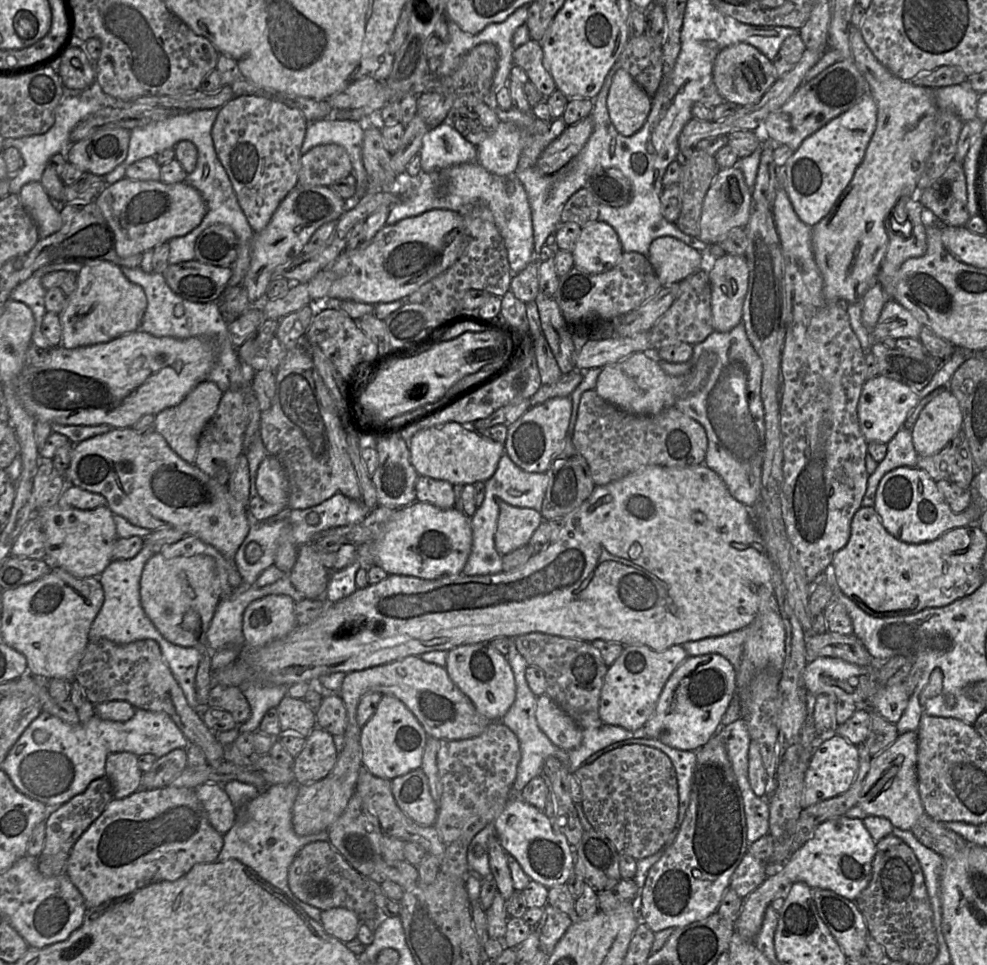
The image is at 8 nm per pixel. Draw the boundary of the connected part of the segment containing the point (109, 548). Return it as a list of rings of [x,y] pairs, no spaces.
[[[57,505],[38,511],[46,536],[46,557],[51,567],[59,567],[76,578],[99,577],[112,559],[118,539],[114,513],[106,506],[92,510],[62,509]]]

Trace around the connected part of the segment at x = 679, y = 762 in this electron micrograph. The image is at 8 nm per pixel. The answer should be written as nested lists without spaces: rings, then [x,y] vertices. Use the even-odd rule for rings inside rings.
[[[650,738],[629,739],[629,740],[623,740],[620,742],[616,742],[616,743],[611,744],[611,745],[607,746],[606,748],[598,751],[597,753],[593,754],[589,758],[587,758],[583,765],[592,764],[595,760],[597,760],[602,755],[604,755],[604,754],[612,751],[612,750],[615,750],[617,748],[626,746],[626,745],[646,745],[646,746],[657,748],[669,757],[669,759],[671,760],[672,765],[675,769],[676,776],[677,776],[677,783],[678,783],[678,796],[679,796],[679,808],[678,808],[678,810],[680,810],[680,813],[679,813],[678,819],[677,819],[677,821],[679,821],[677,826],[679,826],[679,827],[678,827],[678,830],[677,830],[677,833],[676,833],[674,839],[672,840],[672,842],[668,846],[668,848],[669,848],[673,844],[673,842],[675,841],[676,836],[678,835],[681,824],[682,824],[684,817],[685,817],[685,814],[686,814],[686,810],[687,810],[688,805],[689,805],[692,778],[693,778],[693,773],[694,773],[694,769],[696,766],[696,759],[697,759],[696,758],[696,752],[695,751],[685,751],[685,750],[675,749],[675,748],[672,748],[670,746],[663,744],[662,742],[660,742],[659,740],[656,740],[656,739],[650,739]]]

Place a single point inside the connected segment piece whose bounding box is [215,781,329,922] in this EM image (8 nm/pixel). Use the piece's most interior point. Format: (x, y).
(263, 839)

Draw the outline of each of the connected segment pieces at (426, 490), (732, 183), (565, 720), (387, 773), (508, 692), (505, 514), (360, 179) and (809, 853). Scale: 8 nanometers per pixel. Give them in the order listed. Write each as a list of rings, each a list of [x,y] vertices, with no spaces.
[[[419,475],[415,490],[418,502],[429,503],[440,509],[451,509],[455,505],[453,485],[447,481]]]
[[[736,166],[721,169],[704,198],[700,219],[699,239],[706,244],[719,244],[733,228],[744,228],[752,210],[752,192],[743,172]]]
[[[547,694],[537,697],[536,720],[549,740],[565,751],[578,748],[582,742],[582,728]]]
[[[384,694],[375,713],[361,727],[362,765],[374,776],[388,780],[419,769],[427,736],[419,720],[402,701]]]
[[[490,643],[462,645],[451,649],[445,669],[476,710],[490,721],[501,721],[515,701],[515,679],[507,656],[500,654]]]
[[[500,503],[500,513],[494,535],[496,551],[504,556],[527,545],[542,521],[542,515],[534,509]]]
[[[331,117],[309,122],[301,146],[301,155],[323,144],[337,144],[346,150],[356,178],[356,191],[352,199],[354,203],[360,201],[368,190],[368,176],[362,162],[363,135],[363,122]]]
[[[843,815],[821,823],[812,838],[792,854],[776,874],[769,875],[758,888],[742,898],[742,909],[735,921],[735,931],[745,940],[754,943],[754,938],[761,930],[767,907],[774,899],[782,897],[786,887],[791,887],[796,882],[804,882],[811,889],[831,890],[855,901],[870,882],[876,843],[863,821],[858,818]]]

